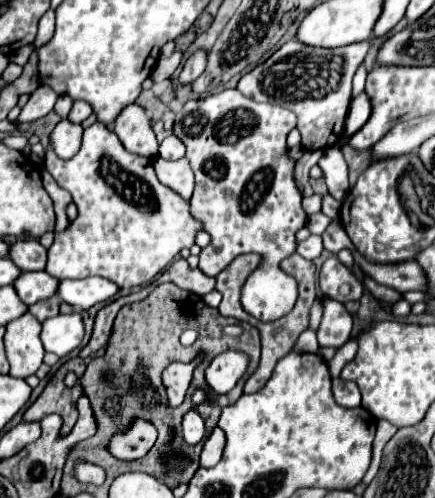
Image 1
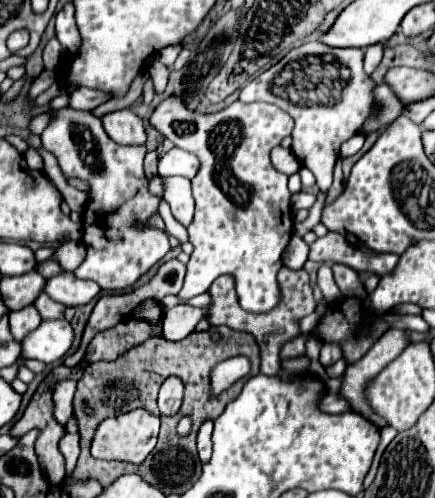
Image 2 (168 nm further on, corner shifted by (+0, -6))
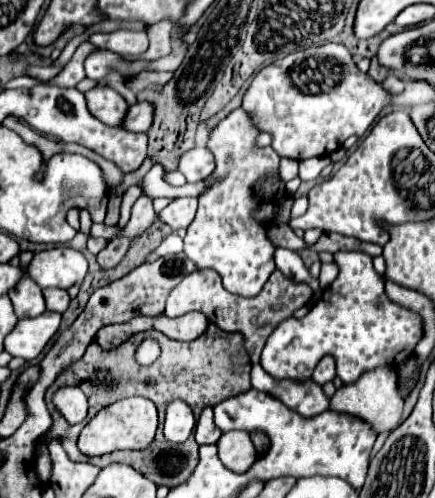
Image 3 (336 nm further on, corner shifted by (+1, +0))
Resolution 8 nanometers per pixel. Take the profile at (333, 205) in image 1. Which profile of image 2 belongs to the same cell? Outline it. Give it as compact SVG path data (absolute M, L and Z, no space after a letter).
M300 191L299 193L292 194L291 207L293 210L310 209L315 201L315 195Z

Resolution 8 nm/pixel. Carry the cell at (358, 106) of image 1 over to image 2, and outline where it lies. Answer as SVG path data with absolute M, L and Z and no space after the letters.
M378 85L376 89L378 89L378 91L376 91L376 97L384 103L384 109L382 109L382 113L378 115L378 119L374 117L372 123L364 127L364 131L366 131L364 135L376 131L378 127L388 125L392 119L396 119L396 117L404 111L404 103L400 101L400 97L398 97L398 95L396 95L388 85Z

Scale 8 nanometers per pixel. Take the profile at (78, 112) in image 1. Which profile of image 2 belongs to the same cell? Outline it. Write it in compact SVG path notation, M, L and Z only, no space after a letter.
M78 87L74 93L70 93L70 107L74 109L96 109L98 105L102 105L104 101L108 101L108 95L104 95L102 91L90 91L88 87Z

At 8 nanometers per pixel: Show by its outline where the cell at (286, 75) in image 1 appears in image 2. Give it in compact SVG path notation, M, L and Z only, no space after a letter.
M308 41L308 43L292 49L284 59L280 59L276 65L272 65L268 71L258 75L254 81L250 81L240 91L240 101L244 101L244 103L264 101L264 103L278 105L280 109L290 113L290 117L294 119L290 149L292 149L294 157L314 173L316 185L322 191L328 191L332 185L332 169L334 169L336 159L340 157L340 145L346 139L350 139L352 135L362 133L364 123L378 113L378 111L374 111L374 95L372 95L376 83L362 69L362 59L364 59L362 49L336 49L336 47L328 47L326 43L320 43L320 41Z

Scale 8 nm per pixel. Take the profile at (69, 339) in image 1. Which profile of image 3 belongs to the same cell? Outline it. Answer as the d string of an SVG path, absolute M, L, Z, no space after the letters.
M45 311L35 319L19 319L15 331L7 335L5 351L11 353L13 357L23 357L31 361L45 349L45 345L57 333L59 325L61 325L61 313L53 311Z

